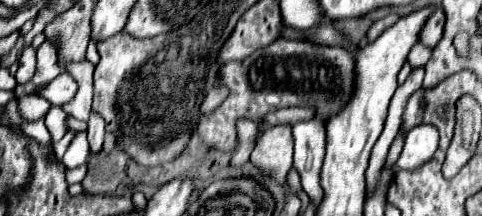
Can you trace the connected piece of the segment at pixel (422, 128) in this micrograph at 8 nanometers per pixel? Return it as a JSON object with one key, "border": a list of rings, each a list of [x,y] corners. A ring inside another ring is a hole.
{"border":[[[419,124],[407,132],[399,160],[393,166],[394,174],[399,170],[417,170],[435,154],[439,144],[439,130],[431,124]]]}

